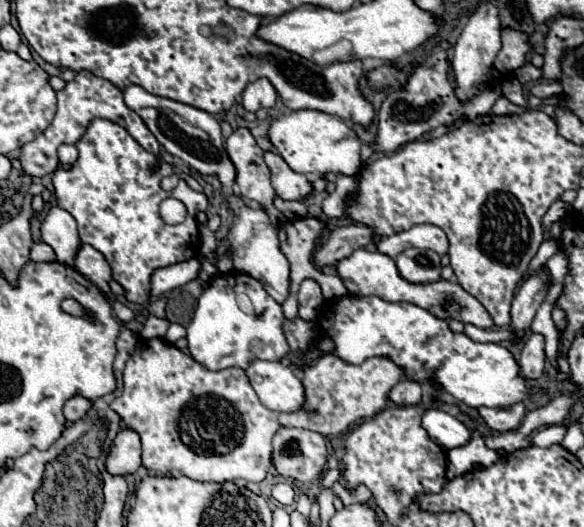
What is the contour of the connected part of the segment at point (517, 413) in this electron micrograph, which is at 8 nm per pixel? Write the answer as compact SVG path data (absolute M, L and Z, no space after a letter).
M516 403L512 407L504 407L504 409L490 409L490 407L480 407L478 409L480 417L496 431L512 431L520 425L524 413L526 413L526 407L524 403Z

